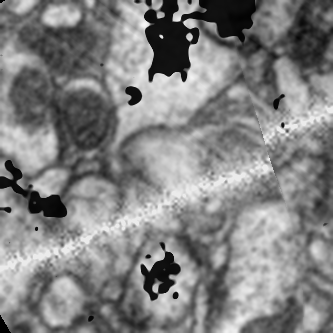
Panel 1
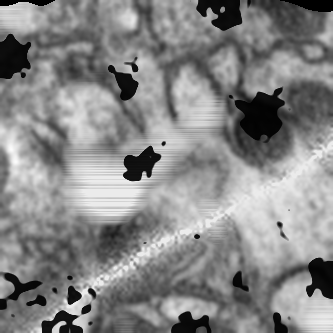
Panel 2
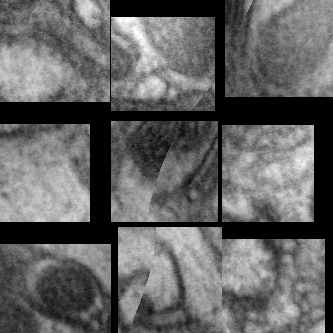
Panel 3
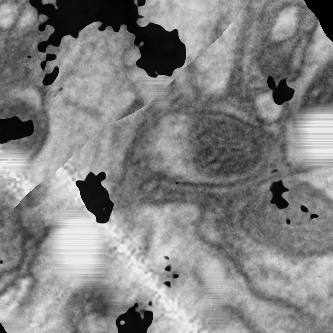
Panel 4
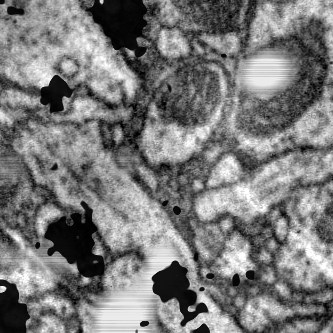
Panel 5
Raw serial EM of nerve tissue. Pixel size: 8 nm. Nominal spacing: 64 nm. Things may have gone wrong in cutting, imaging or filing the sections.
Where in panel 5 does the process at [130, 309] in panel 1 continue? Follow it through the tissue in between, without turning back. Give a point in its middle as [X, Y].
[236, 264]

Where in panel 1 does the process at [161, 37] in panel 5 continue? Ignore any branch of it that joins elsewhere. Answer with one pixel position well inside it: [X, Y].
[292, 89]

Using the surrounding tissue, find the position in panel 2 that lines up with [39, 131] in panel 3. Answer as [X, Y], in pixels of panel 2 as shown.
[274, 268]

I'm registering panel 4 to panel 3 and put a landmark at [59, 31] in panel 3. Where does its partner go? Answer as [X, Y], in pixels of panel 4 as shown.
[256, 5]

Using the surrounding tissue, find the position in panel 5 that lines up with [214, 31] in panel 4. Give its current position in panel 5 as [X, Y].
[76, 19]

